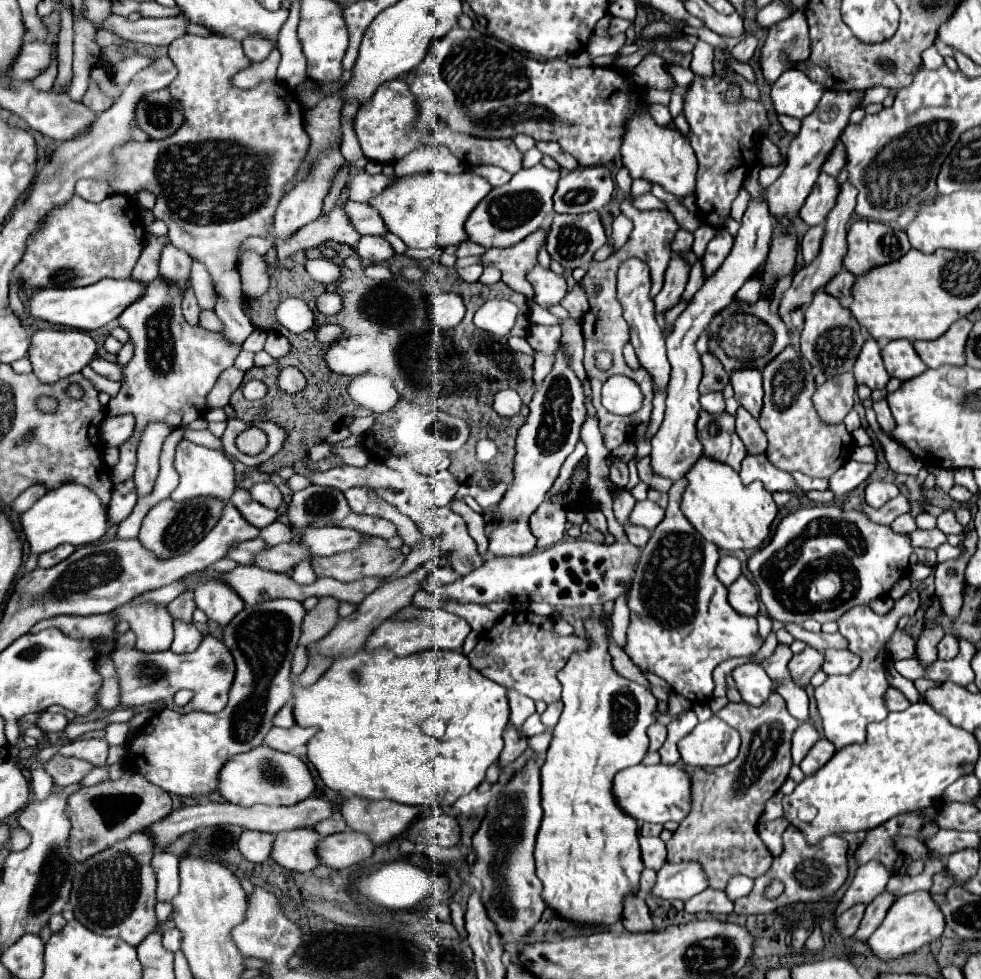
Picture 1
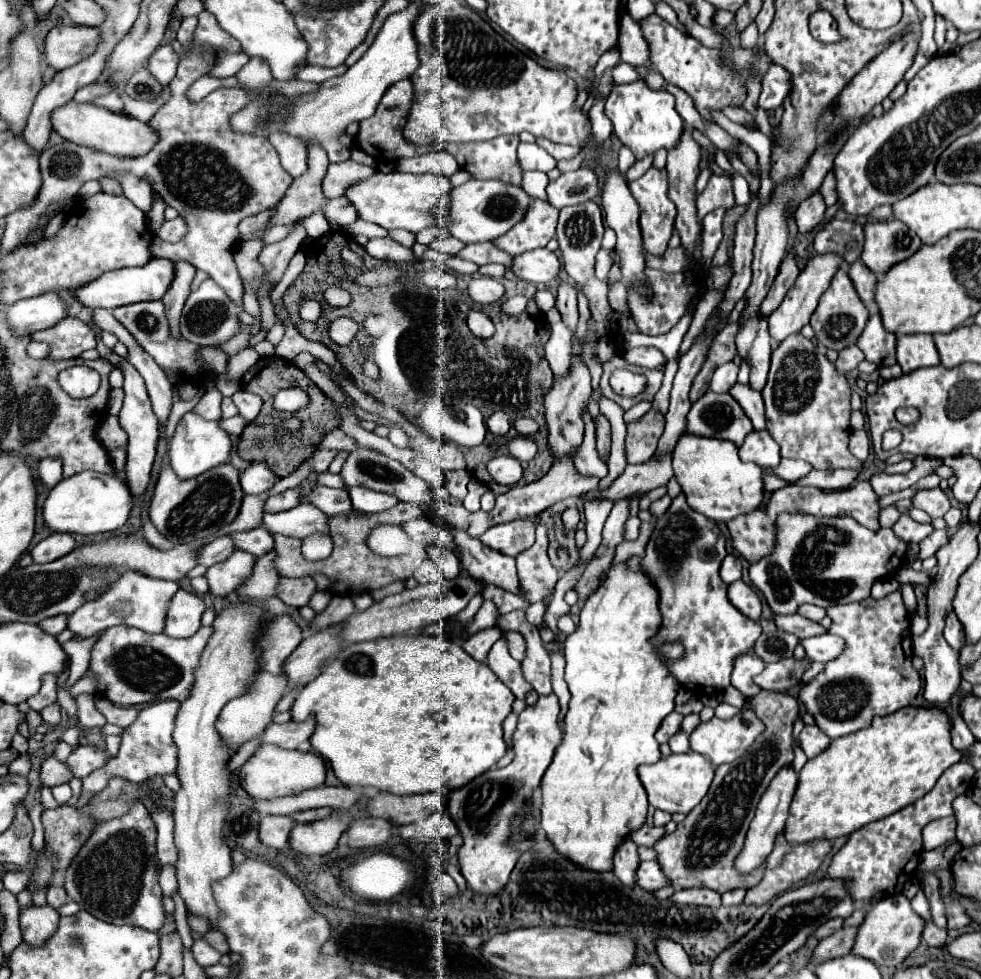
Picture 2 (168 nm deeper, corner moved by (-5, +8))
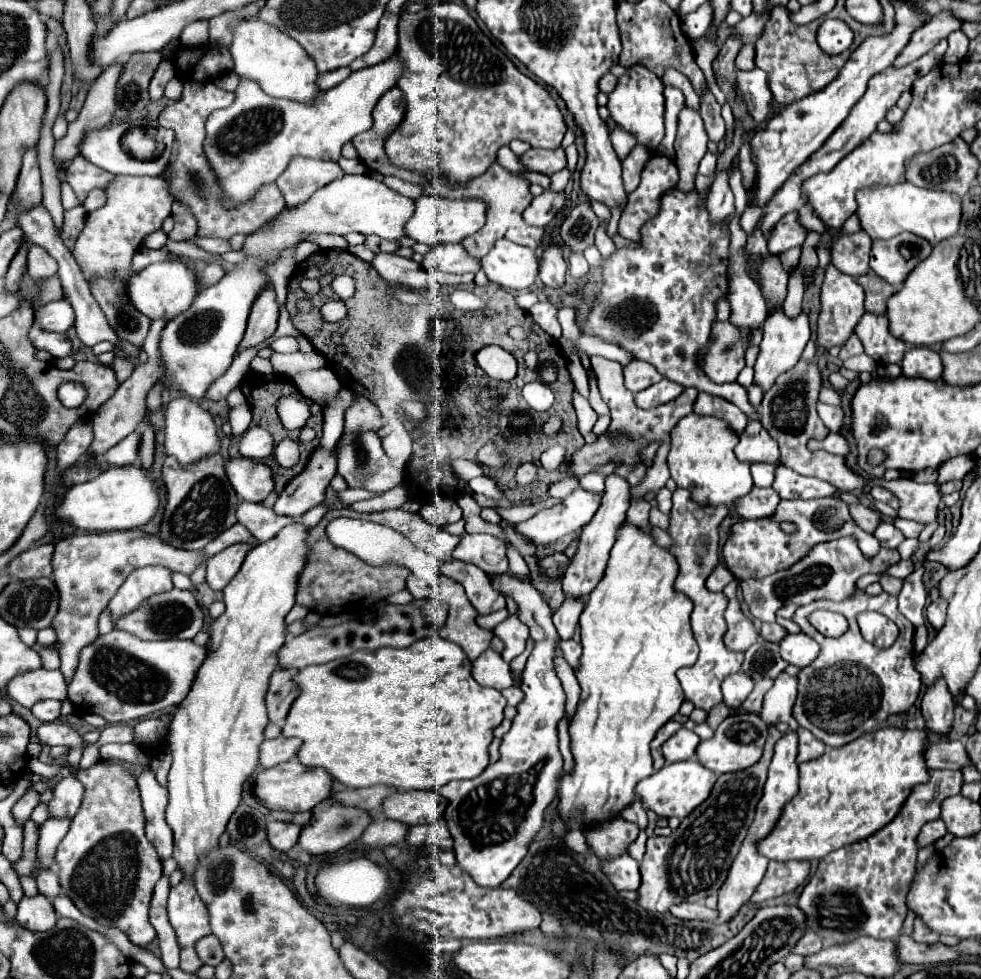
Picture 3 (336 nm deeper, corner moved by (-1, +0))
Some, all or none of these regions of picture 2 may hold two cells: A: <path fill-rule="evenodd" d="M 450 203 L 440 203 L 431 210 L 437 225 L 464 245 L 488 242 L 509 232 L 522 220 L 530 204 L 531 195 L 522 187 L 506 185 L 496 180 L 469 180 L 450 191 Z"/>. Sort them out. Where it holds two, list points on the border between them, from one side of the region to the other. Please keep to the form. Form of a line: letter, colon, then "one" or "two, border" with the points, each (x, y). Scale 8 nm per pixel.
A: one

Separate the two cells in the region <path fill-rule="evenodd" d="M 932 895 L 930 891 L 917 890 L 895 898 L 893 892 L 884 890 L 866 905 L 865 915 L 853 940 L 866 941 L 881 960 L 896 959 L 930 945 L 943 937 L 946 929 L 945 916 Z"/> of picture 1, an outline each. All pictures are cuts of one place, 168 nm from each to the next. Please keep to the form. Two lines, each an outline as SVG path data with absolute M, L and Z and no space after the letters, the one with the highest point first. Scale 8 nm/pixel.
M884 890L884 892L876 896L876 899L872 900L872 903L866 905L865 915L862 917L861 924L858 925L858 930L854 934L853 940L867 941L875 933L875 930L879 928L895 899L893 892Z
M917 890L894 900L879 928L866 941L878 959L896 959L914 953L922 946L930 945L943 937L946 929L945 916L932 895L930 891Z

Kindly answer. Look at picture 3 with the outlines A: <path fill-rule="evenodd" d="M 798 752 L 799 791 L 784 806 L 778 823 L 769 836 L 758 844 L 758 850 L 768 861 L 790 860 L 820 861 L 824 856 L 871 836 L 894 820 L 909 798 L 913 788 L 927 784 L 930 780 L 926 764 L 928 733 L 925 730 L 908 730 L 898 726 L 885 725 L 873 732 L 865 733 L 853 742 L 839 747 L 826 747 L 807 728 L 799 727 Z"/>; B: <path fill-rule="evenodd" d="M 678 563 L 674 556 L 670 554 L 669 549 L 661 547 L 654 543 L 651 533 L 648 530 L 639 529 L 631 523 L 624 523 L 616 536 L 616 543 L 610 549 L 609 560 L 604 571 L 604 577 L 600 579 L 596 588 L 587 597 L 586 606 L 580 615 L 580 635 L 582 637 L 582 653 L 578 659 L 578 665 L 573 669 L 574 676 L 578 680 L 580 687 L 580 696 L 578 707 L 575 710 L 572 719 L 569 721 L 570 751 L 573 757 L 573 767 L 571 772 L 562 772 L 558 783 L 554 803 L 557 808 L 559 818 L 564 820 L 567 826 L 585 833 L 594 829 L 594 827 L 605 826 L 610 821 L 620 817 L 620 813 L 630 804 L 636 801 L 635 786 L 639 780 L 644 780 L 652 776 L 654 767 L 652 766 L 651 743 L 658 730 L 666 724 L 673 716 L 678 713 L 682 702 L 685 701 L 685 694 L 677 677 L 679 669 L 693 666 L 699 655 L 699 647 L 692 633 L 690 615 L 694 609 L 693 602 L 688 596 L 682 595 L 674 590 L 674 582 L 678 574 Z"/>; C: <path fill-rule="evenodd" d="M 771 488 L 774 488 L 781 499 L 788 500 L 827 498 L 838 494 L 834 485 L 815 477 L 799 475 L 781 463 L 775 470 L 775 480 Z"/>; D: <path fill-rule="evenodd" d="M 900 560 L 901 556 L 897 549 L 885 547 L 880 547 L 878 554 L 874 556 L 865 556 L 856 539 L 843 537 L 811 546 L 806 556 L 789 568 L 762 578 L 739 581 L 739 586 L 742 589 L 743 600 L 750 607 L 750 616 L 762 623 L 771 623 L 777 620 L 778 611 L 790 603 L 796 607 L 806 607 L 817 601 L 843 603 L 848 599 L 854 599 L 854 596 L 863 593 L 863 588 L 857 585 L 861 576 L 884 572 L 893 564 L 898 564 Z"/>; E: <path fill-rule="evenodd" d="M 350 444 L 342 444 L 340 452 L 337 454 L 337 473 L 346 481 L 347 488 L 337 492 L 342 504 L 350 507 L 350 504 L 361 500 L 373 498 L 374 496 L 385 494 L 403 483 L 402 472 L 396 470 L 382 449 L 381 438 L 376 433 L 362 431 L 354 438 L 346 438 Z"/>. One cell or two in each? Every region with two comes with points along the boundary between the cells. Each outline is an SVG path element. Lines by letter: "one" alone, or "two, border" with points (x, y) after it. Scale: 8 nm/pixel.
A: two, border (827, 747), (818, 757), (803, 761), (799, 765)
B: one
C: one
D: one
E: two, border (347, 487), (362, 488), (377, 494)

